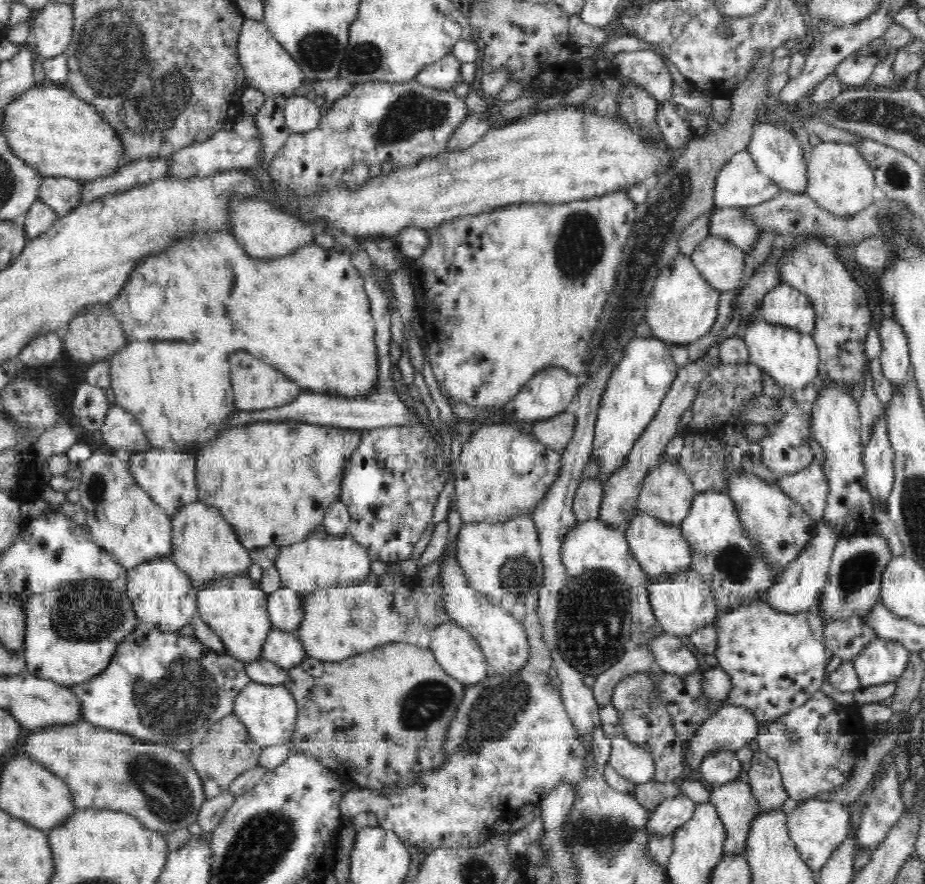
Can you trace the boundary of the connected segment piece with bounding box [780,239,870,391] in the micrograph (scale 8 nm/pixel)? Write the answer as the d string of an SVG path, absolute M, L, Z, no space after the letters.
M813 239L813 240L810 240L810 242L796 240L796 248L794 248L794 250L792 250L792 252L790 252L790 254L786 254L786 258L784 258L784 260L782 260L782 262L780 262L780 277L782 277L782 282L788 283L790 286L797 288L800 292L803 292L808 297L808 300L810 301L810 303L812 303L812 306L814 307L815 315L816 315L816 322L815 322L815 328L812 332L812 337L814 337L814 342L816 343L817 350L819 351L819 355L820 355L819 377L818 377L817 384L822 384L825 387L838 387L838 389L844 389L844 391L852 391L852 388L854 388L855 384L858 384L858 383L864 384L864 372L866 372L866 362L869 362L869 364L870 364L870 361L866 360L866 352L865 352L865 338L867 337L868 331L870 330L870 323L869 323L870 322L870 310L868 310L868 300L864 300L864 298L868 298L868 296L866 296L866 292L864 292L864 290L862 290L862 288L860 288L860 286L858 286L858 284L856 284L856 282L854 282L854 278L852 278L852 274L850 274L850 272L848 272L848 270L846 270L846 266L844 266L844 264L842 264L840 259L838 259L838 256L834 252L834 250L832 248L828 247L826 245L826 242L823 242L822 240L816 241Z

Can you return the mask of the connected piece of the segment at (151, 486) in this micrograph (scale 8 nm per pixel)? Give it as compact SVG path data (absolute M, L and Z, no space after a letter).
M154 449L132 454L127 460L128 472L132 473L133 480L152 498L164 512L172 518L180 508L191 502L199 501L196 485L197 455L195 452L173 452L170 449Z

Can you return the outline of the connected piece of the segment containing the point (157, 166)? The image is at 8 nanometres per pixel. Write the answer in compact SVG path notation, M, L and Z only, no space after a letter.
M169 157L142 158L138 162L118 168L116 174L110 178L100 178L94 181L79 181L82 194L79 204L92 202L102 195L126 191L130 187L138 187L141 184L152 182L153 179L164 177L169 169Z

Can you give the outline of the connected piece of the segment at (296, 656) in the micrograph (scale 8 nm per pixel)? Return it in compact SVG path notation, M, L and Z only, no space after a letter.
M275 628L267 638L262 652L262 659L272 661L286 670L298 666L306 656L304 647L296 634Z

